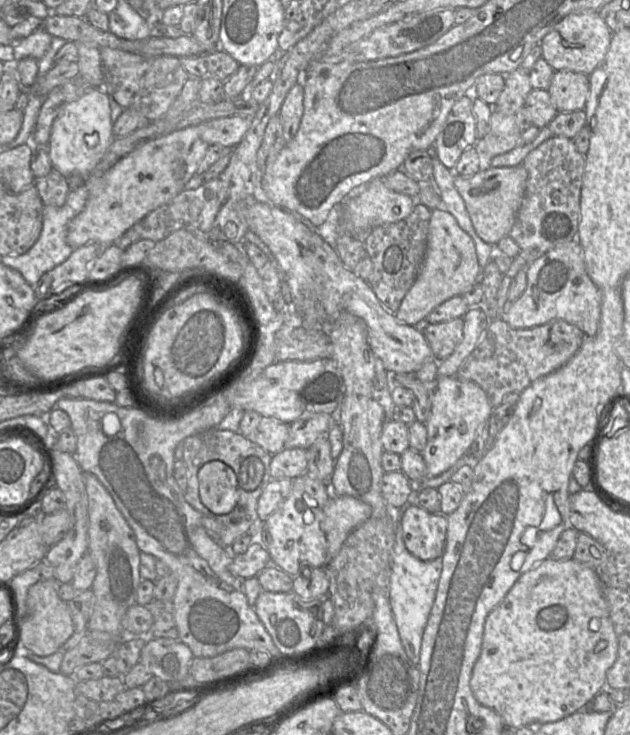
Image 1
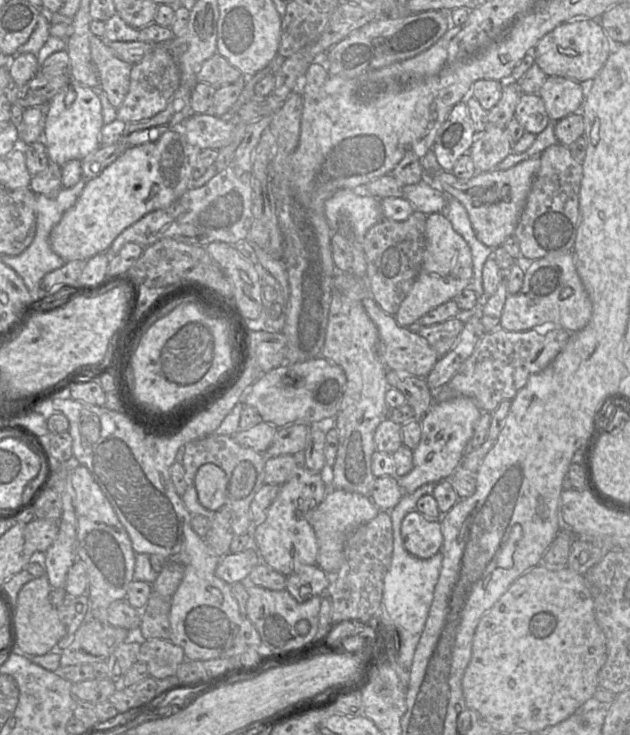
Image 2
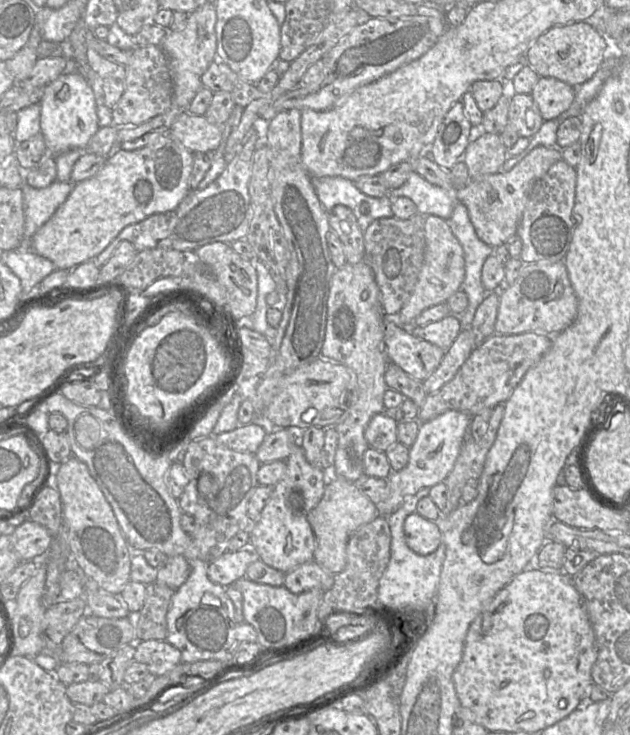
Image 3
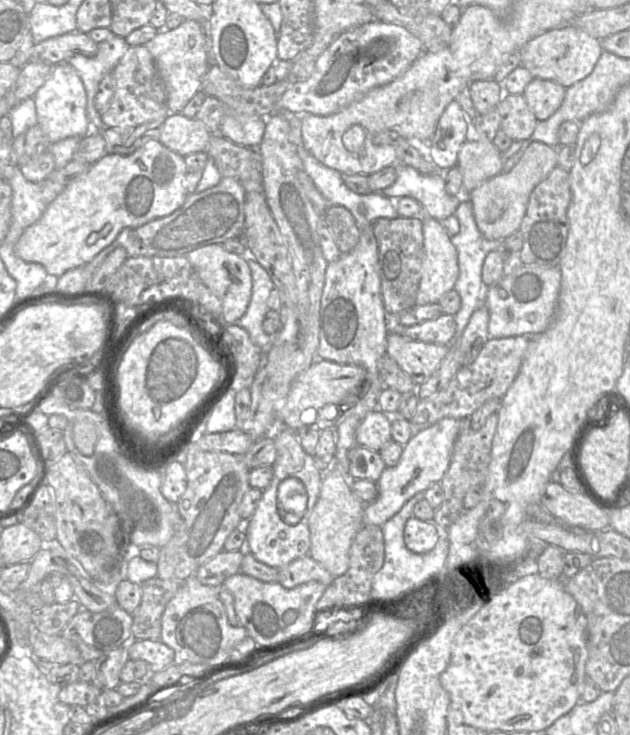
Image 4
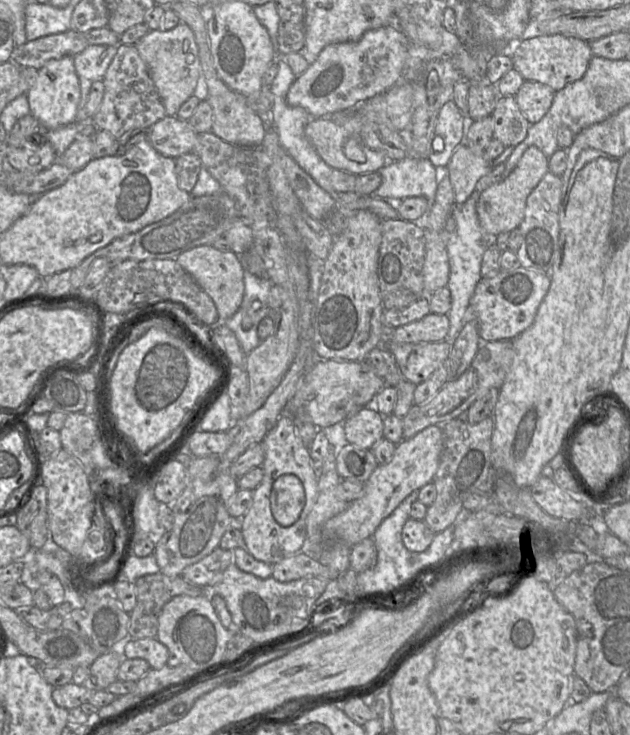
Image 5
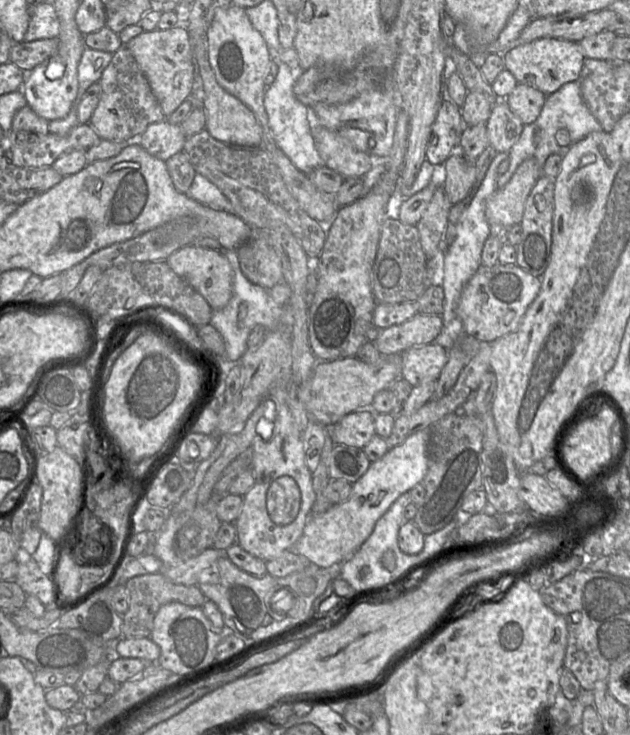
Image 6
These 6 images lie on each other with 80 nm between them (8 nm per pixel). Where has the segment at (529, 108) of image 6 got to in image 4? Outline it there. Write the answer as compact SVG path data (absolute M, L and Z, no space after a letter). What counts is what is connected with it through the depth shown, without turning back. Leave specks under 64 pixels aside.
M534 78L525 88L523 97L538 121L551 117L561 106L566 88L551 81Z

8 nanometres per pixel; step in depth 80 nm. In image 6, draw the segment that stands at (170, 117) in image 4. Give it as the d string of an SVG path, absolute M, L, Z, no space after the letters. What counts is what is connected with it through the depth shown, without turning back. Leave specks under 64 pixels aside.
M163 120L150 124L135 141L153 157L167 161L183 151L187 137L180 125L173 125Z

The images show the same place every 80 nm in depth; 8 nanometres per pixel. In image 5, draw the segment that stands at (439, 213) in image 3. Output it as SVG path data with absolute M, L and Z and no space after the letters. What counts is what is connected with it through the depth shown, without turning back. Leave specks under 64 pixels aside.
M405 157L389 161L379 171L381 185L372 194L388 201L401 201L409 197L424 197L428 211L433 206L438 187L436 168L428 158Z

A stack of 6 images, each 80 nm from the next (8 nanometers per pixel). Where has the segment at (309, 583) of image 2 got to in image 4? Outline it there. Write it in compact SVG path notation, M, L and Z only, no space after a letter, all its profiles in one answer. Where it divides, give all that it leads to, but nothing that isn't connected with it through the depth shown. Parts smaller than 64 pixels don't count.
M309 555L278 569L278 582L286 589L292 589L310 581L329 586L333 580L334 577Z

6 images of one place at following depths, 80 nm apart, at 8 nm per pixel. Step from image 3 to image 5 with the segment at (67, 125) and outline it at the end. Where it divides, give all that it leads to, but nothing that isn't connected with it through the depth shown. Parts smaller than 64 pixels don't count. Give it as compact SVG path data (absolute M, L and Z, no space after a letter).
M67 55L51 59L38 69L36 81L27 91L26 96L31 114L48 130L75 122L81 92L74 56Z

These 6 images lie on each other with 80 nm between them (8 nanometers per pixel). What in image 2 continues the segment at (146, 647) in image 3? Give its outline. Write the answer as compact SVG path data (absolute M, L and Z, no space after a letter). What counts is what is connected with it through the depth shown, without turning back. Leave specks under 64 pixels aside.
M149 638L143 640L137 660L147 665L150 676L160 680L174 676L186 657L184 650L170 640Z

